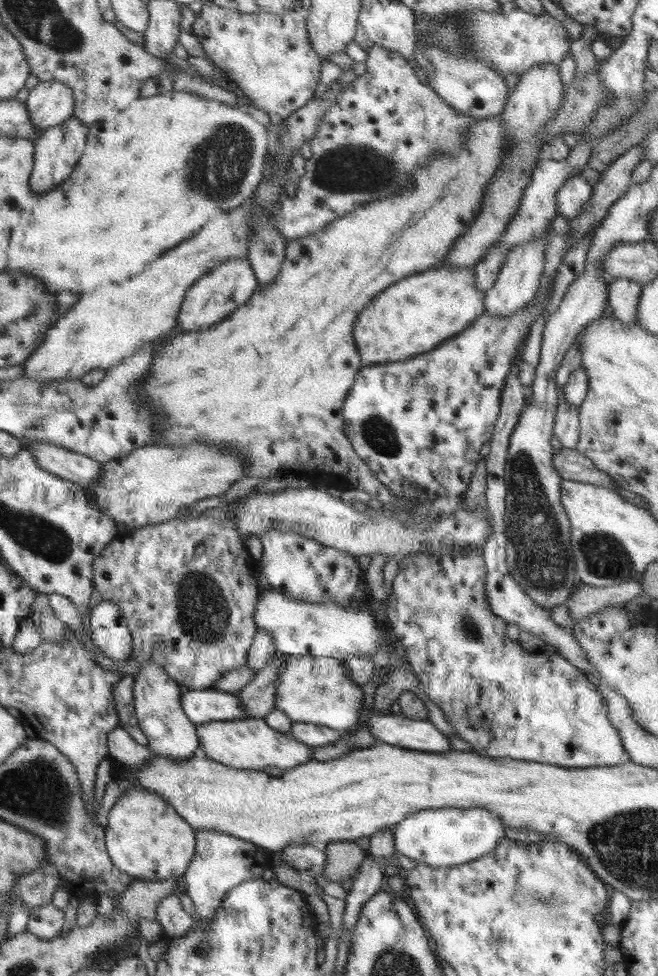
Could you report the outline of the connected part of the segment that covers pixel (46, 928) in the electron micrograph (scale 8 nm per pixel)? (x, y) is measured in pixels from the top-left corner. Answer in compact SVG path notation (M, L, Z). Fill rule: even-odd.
M49 903L30 911L30 919L25 930L40 938L56 938L64 928L64 917L62 910Z

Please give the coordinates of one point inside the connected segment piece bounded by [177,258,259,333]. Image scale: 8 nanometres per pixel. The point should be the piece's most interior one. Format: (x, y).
(212, 298)

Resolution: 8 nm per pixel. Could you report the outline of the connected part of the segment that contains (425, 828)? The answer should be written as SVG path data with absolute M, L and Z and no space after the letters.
M478 806L419 810L392 827L394 849L398 855L436 868L464 865L495 851L502 838L507 838L506 830L508 826L503 824L499 814Z

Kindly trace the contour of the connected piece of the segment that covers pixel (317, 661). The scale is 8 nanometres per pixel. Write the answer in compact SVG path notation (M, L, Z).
M288 655L280 669L274 706L296 722L328 726L336 730L356 730L364 693L362 685L349 678L349 670L340 658Z

